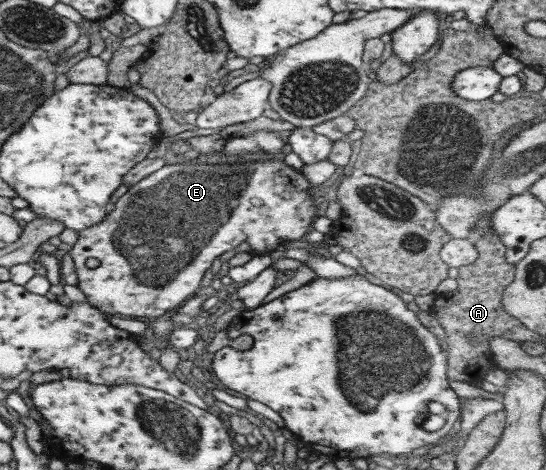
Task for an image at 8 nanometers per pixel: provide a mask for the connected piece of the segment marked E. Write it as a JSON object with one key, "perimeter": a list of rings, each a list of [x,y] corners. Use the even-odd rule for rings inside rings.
{"perimeter":[[[190,156],[184,162],[164,165],[158,171],[147,175],[139,183],[131,186],[125,195],[119,197],[119,200],[114,205],[115,209],[105,216],[105,220],[101,224],[79,232],[77,243],[69,249],[76,274],[78,275],[78,286],[87,297],[88,303],[99,309],[103,314],[113,315],[118,313],[131,318],[155,317],[159,319],[165,313],[177,307],[189,295],[199,294],[206,290],[206,281],[209,279],[211,265],[213,265],[215,259],[225,252],[233,250],[245,242],[251,247],[253,256],[263,256],[273,252],[284,241],[300,240],[305,236],[309,231],[312,219],[317,217],[317,208],[314,202],[311,201],[309,190],[310,184],[305,175],[300,170],[289,167],[283,160],[277,158],[272,158],[268,161],[251,162],[245,162],[240,159],[240,162],[231,164],[209,164]],[[88,260],[99,260],[99,264],[95,268],[90,268],[87,265]]]}

